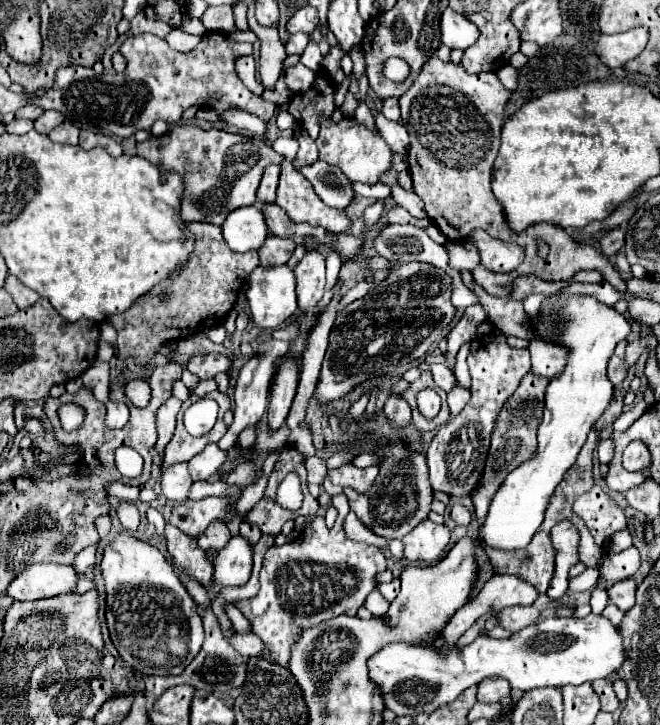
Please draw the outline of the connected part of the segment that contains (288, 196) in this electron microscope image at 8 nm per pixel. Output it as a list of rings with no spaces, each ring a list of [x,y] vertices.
[[[294,136],[290,138],[276,138],[272,148],[284,156],[284,162],[282,162],[282,174],[280,174],[280,184],[278,184],[278,194],[276,194],[276,204],[288,214],[288,218],[292,222],[306,222],[306,224],[312,224],[312,226],[322,226],[326,228],[328,232],[346,232],[348,226],[350,226],[350,220],[346,216],[344,210],[336,210],[336,208],[330,208],[326,206],[318,196],[316,192],[312,190],[312,184],[292,168],[292,156],[296,154],[298,150],[298,140]]]

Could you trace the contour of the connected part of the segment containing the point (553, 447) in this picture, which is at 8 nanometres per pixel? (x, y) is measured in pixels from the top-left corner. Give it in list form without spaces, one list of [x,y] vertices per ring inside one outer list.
[[[556,294],[556,298],[562,298],[564,304],[554,308],[554,304],[544,302],[538,318],[530,320],[530,332],[536,340],[554,342],[566,348],[568,364],[550,380],[546,388],[536,456],[506,476],[504,484],[492,498],[486,522],[480,528],[486,544],[500,550],[516,550],[530,544],[534,532],[544,520],[544,510],[554,494],[554,488],[560,484],[564,472],[576,462],[590,428],[614,398],[614,386],[606,376],[608,362],[616,344],[626,340],[632,330],[624,314],[618,314],[614,308],[598,302],[596,298],[578,294]]]

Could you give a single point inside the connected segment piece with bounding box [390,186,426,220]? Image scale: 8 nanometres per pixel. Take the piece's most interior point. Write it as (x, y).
(409, 200)

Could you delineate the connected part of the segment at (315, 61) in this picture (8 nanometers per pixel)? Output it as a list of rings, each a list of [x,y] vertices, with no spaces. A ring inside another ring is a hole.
[[[310,38],[310,42],[308,42],[308,46],[304,48],[304,52],[300,54],[300,62],[304,64],[304,66],[308,66],[310,70],[314,70],[314,72],[318,72],[320,68],[322,68],[322,54],[320,54],[320,48],[318,48],[318,44]]]

